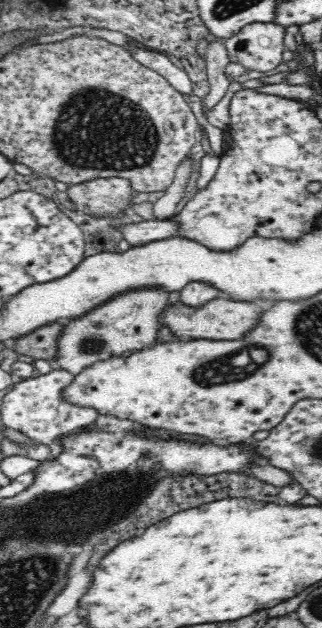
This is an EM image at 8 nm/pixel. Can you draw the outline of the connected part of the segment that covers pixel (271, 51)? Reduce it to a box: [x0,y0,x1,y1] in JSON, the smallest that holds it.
[224,21,287,72]

